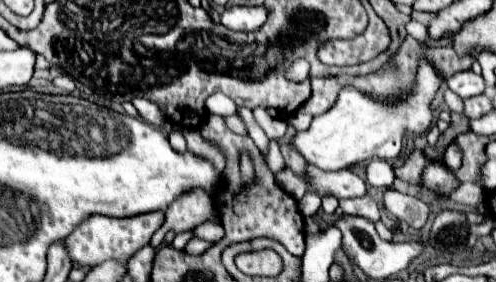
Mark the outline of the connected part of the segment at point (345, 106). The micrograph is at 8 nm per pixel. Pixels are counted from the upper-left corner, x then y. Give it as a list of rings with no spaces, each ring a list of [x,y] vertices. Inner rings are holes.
[[[419,58],[417,66],[417,80],[413,94],[401,96],[393,102],[389,100],[375,100],[373,96],[361,92],[353,86],[343,86],[339,98],[331,110],[321,116],[313,118],[313,124],[307,132],[299,132],[293,138],[293,146],[305,156],[305,160],[323,170],[343,170],[353,164],[365,160],[393,160],[401,154],[401,142],[405,132],[427,132],[431,126],[431,102],[443,82],[443,76],[437,68]]]

